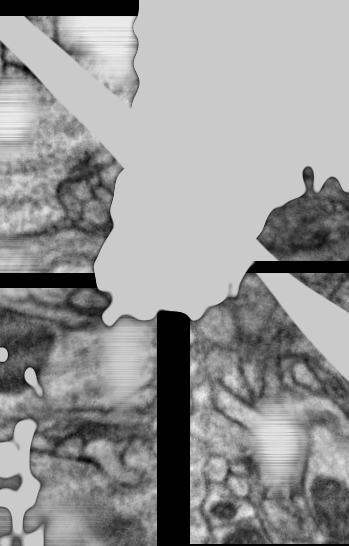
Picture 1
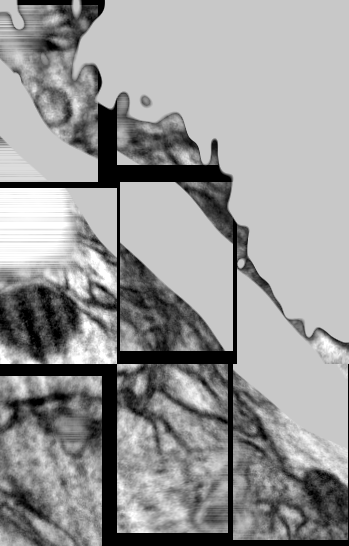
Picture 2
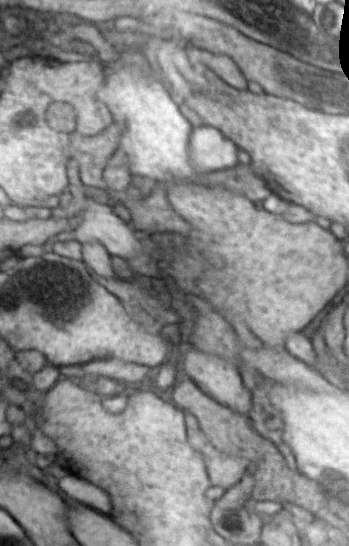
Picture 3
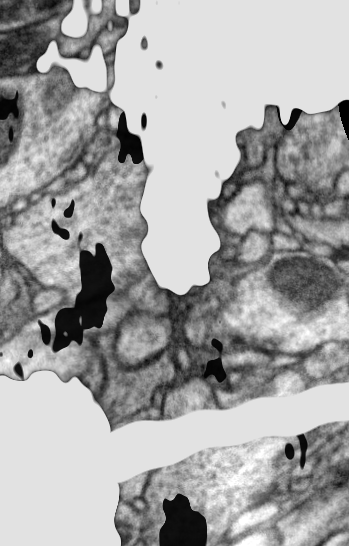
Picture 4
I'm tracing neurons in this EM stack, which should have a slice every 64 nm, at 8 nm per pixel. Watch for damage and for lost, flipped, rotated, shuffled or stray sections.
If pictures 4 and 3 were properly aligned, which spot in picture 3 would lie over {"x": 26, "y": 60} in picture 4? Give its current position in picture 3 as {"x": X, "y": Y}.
{"x": 327, "y": 102}

